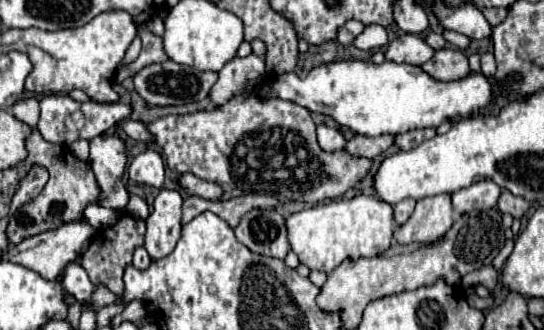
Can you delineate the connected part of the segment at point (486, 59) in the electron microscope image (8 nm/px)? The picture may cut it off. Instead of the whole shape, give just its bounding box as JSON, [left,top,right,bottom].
[481,53,495,77]

